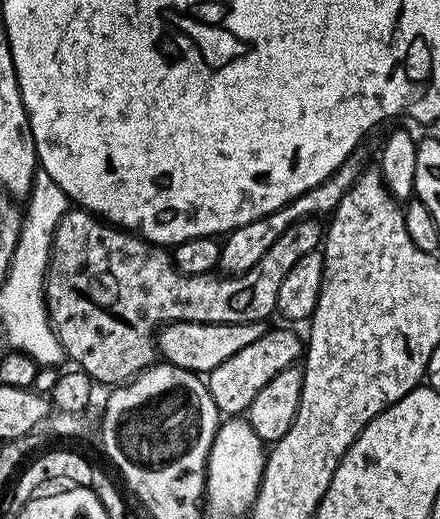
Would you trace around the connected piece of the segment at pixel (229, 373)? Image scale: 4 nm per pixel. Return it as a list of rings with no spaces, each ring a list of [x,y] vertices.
[[[268,329],[261,336],[261,340],[253,340],[241,352],[229,356],[225,364],[217,364],[210,374],[206,375],[205,381],[209,388],[209,396],[213,396],[213,404],[217,404],[220,415],[239,416],[251,407],[253,396],[277,376],[277,372],[285,372],[285,368],[296,365],[300,361],[305,350],[305,342],[302,337],[298,338],[291,330]]]

